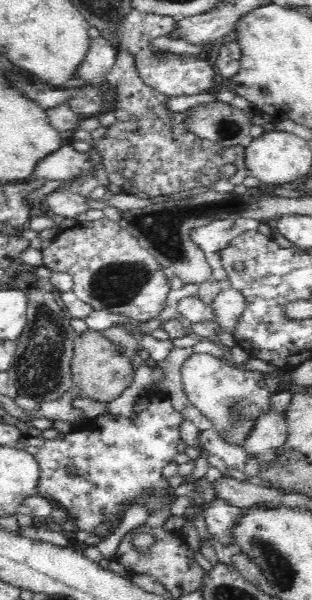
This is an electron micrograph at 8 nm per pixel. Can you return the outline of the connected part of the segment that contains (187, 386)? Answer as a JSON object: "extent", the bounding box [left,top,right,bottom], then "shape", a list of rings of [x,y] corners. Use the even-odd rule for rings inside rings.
{"extent":[180,353,275,447],"shape":[[[198,353],[181,365],[180,375],[187,401],[208,420],[211,429],[226,445],[242,447],[258,420],[273,411],[270,397],[275,391],[270,390],[260,372],[238,369],[224,360]]]}

